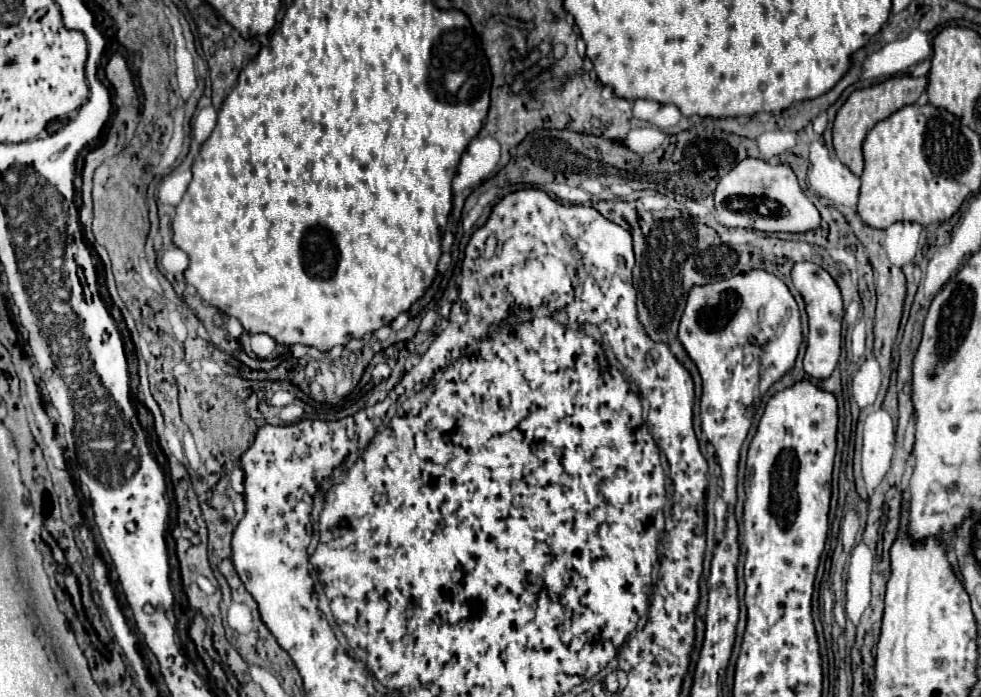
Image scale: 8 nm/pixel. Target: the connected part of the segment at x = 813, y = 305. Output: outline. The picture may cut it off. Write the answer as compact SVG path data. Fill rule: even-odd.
M799 262L791 270L791 278L807 304L809 328L815 328L815 332L819 332L819 328L823 328L823 332L827 332L827 328L831 328L831 332L841 328L843 298L831 274L813 262Z

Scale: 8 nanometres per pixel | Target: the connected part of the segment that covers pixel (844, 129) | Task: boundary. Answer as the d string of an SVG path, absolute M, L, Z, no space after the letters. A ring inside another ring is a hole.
M895 76L889 80L883 80L879 84L873 84L869 88L855 90L847 102L837 112L835 124L833 124L833 146L837 152L837 158L855 174L861 176L863 172L863 140L867 132L879 122L889 118L893 112L897 112L903 106L915 104L921 92L927 88L927 78L913 78L913 76Z

